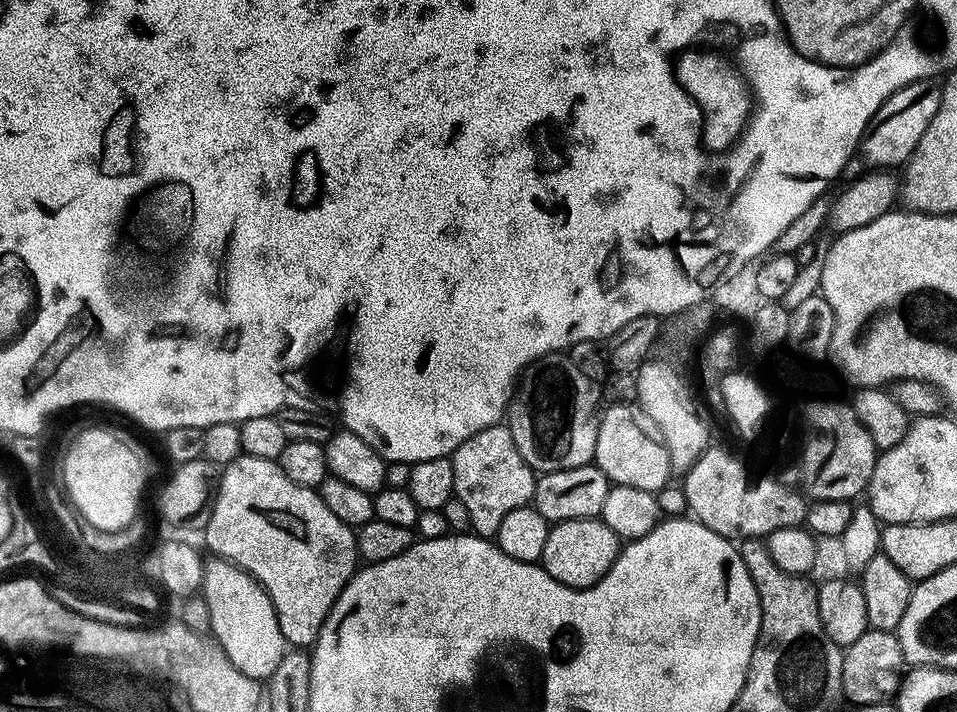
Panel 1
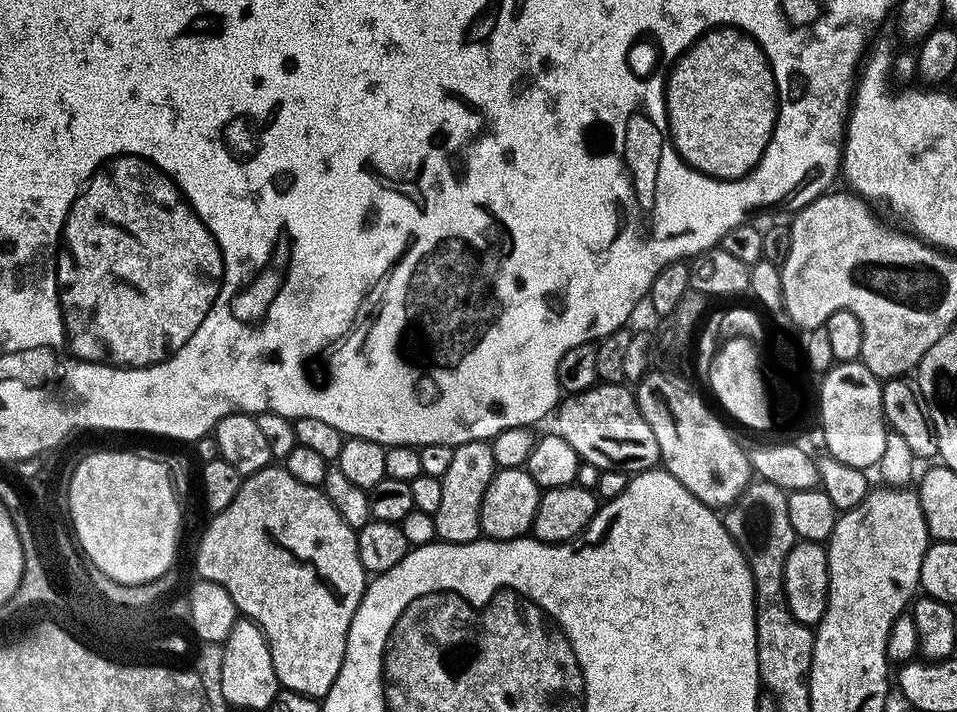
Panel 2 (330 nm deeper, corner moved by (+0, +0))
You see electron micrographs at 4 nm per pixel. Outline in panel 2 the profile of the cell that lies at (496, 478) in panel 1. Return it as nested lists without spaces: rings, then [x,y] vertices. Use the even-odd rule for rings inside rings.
[[[475,440],[454,447],[454,459],[450,461],[450,470],[442,480],[442,502],[434,516],[437,541],[445,544],[469,544],[481,539],[480,507],[482,494],[490,486],[492,476],[498,471],[494,462],[491,443],[487,440]]]

